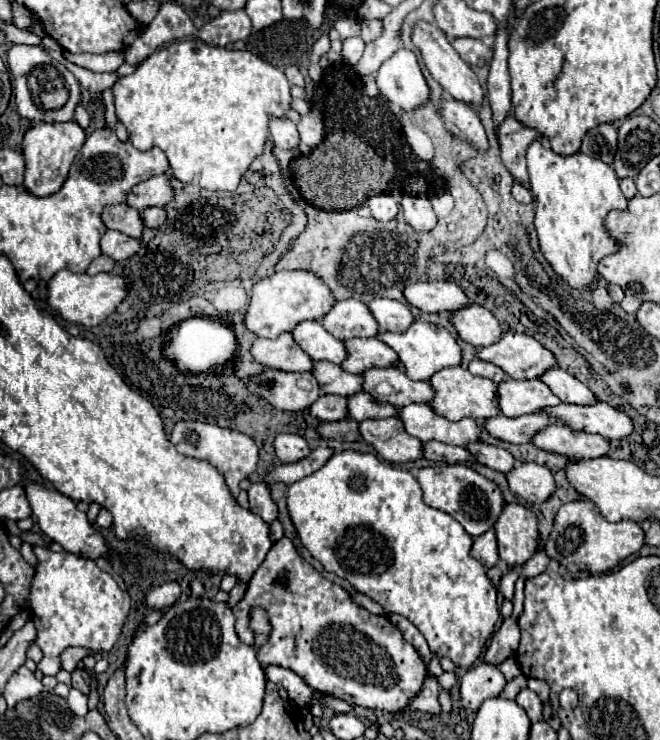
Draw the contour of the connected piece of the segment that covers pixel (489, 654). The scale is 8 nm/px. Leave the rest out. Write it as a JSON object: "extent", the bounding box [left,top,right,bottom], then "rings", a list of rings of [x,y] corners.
{"extent":[484,616,520,664],"rings":[[[514,616],[504,618],[500,630],[492,636],[486,652],[484,652],[484,660],[488,664],[502,664],[506,658],[516,654],[518,648],[518,640],[520,640],[520,628]]]}

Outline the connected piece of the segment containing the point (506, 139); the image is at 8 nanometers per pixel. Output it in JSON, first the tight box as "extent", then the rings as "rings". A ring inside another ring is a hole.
{"extent":[498,112,540,186],"rings":[[[512,112],[504,118],[504,122],[498,126],[498,140],[502,148],[502,160],[504,166],[520,180],[524,186],[528,186],[528,172],[526,172],[526,148],[532,140],[540,138],[540,132],[534,128],[528,128],[520,124]]]}

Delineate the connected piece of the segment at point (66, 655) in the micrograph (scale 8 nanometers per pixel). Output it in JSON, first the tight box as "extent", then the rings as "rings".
{"extent":[60,646,90,672],"rings":[[[70,646],[70,648],[66,648],[66,650],[60,654],[62,668],[68,670],[68,672],[72,672],[72,670],[80,664],[80,660],[82,660],[84,656],[88,656],[88,654],[90,654],[90,652],[88,652],[86,648],[78,648],[78,646]]]}

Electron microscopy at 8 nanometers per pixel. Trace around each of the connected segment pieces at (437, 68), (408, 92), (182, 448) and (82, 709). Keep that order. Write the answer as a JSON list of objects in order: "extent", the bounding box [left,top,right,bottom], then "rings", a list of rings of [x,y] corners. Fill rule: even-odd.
[{"extent":[412,22,484,108],"rings":[[[418,22],[416,28],[414,28],[414,34],[412,34],[412,42],[418,46],[418,50],[422,52],[422,58],[424,58],[424,64],[426,68],[430,70],[430,74],[442,84],[442,88],[446,92],[450,92],[456,100],[464,102],[464,104],[470,104],[470,106],[476,106],[480,108],[482,102],[484,102],[484,90],[476,78],[476,74],[472,72],[472,68],[460,58],[460,54],[452,48],[452,44],[448,42],[446,34],[436,26],[436,24],[428,24],[428,22]]]},{"extent":[378,48,430,110],"rings":[[[398,48],[378,70],[380,94],[402,110],[416,110],[430,100],[430,86],[420,70],[414,50]]]},{"extent":[170,422,258,496],"rings":[[[176,422],[172,432],[170,432],[170,442],[176,446],[176,450],[184,456],[198,458],[210,462],[218,472],[222,472],[232,496],[238,496],[240,492],[240,482],[248,478],[256,466],[258,466],[258,446],[256,442],[236,430],[230,428],[220,428],[216,424],[208,422]]]},{"extent":[66,688,88,716],"rings":[[[70,688],[70,696],[66,698],[66,702],[68,702],[68,706],[70,706],[78,716],[84,716],[84,714],[88,712],[88,708],[86,708],[86,696],[84,696],[80,690],[76,690],[76,688]]]}]

